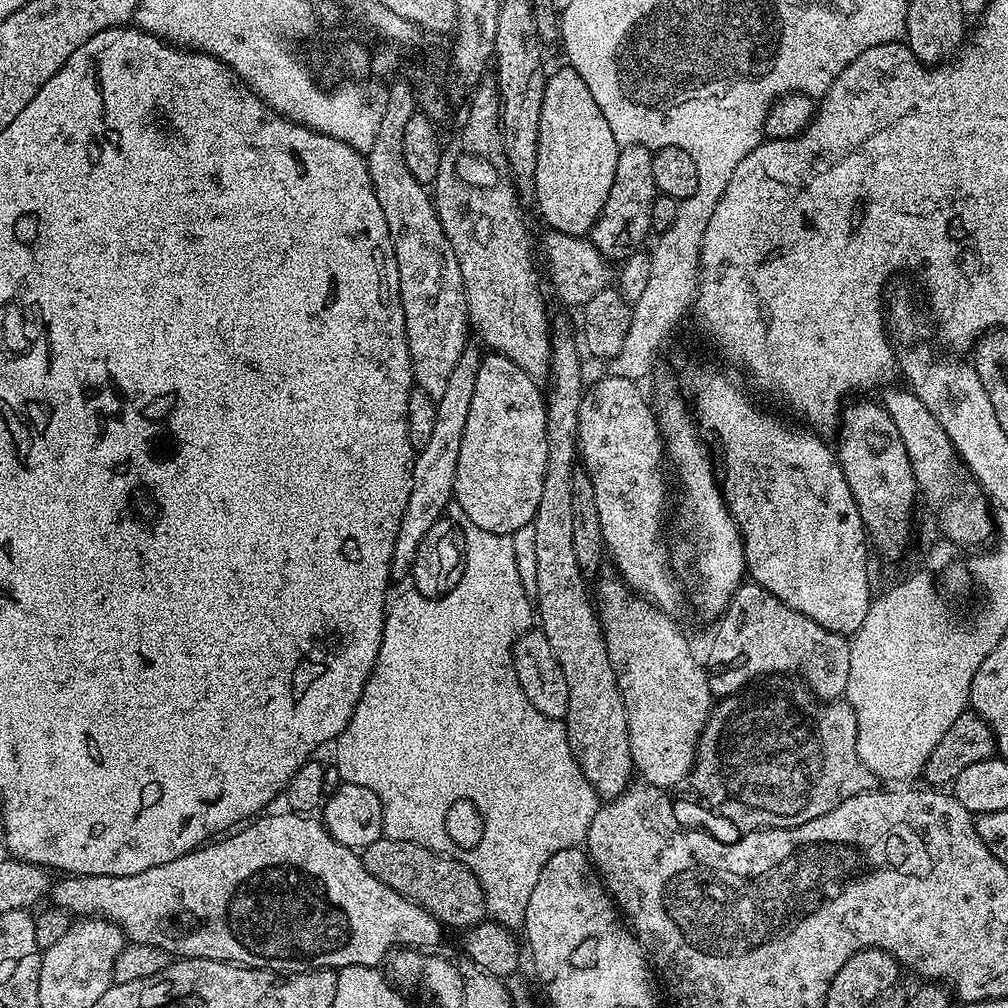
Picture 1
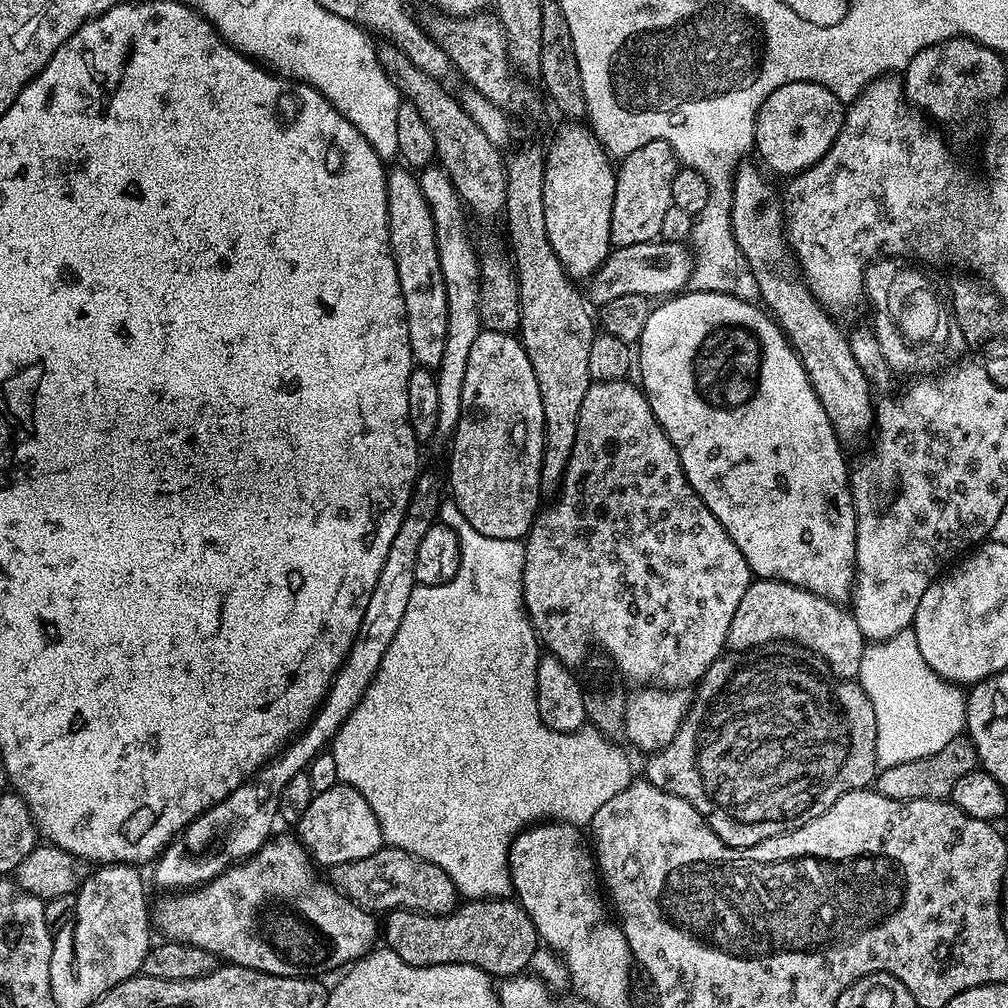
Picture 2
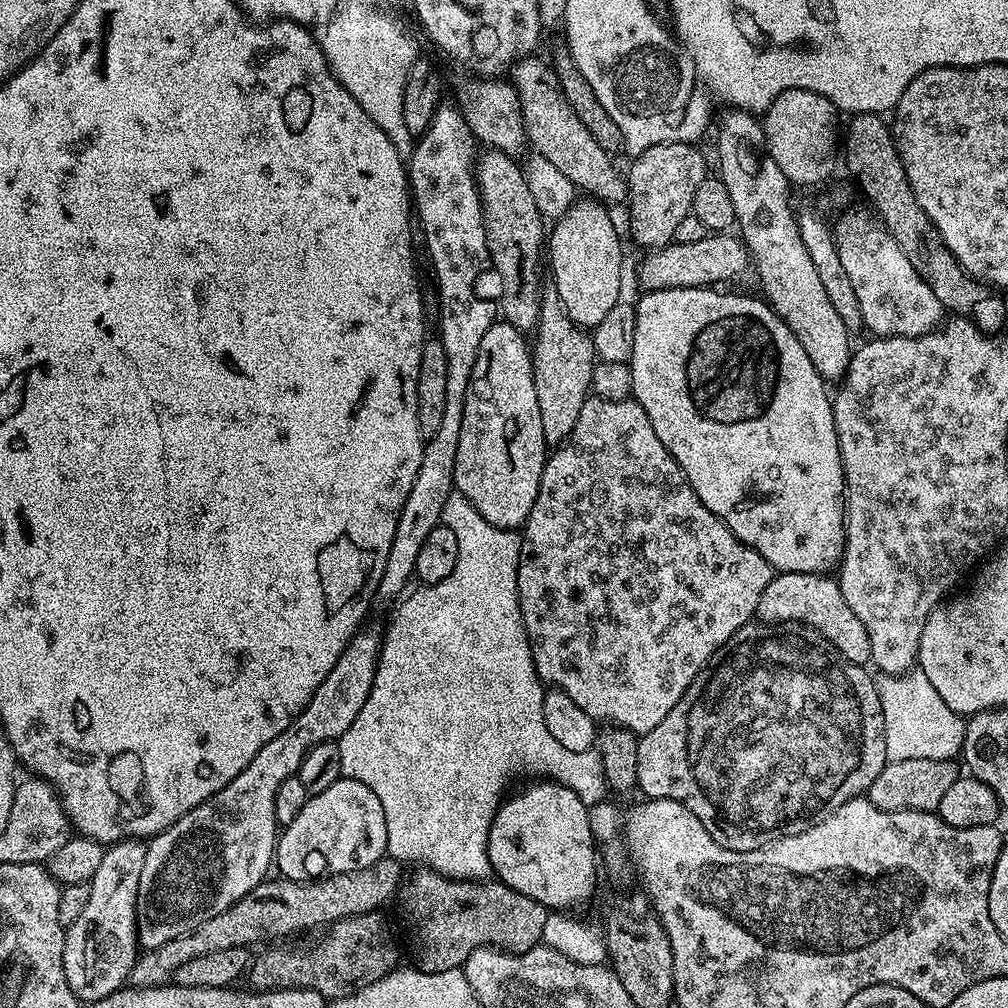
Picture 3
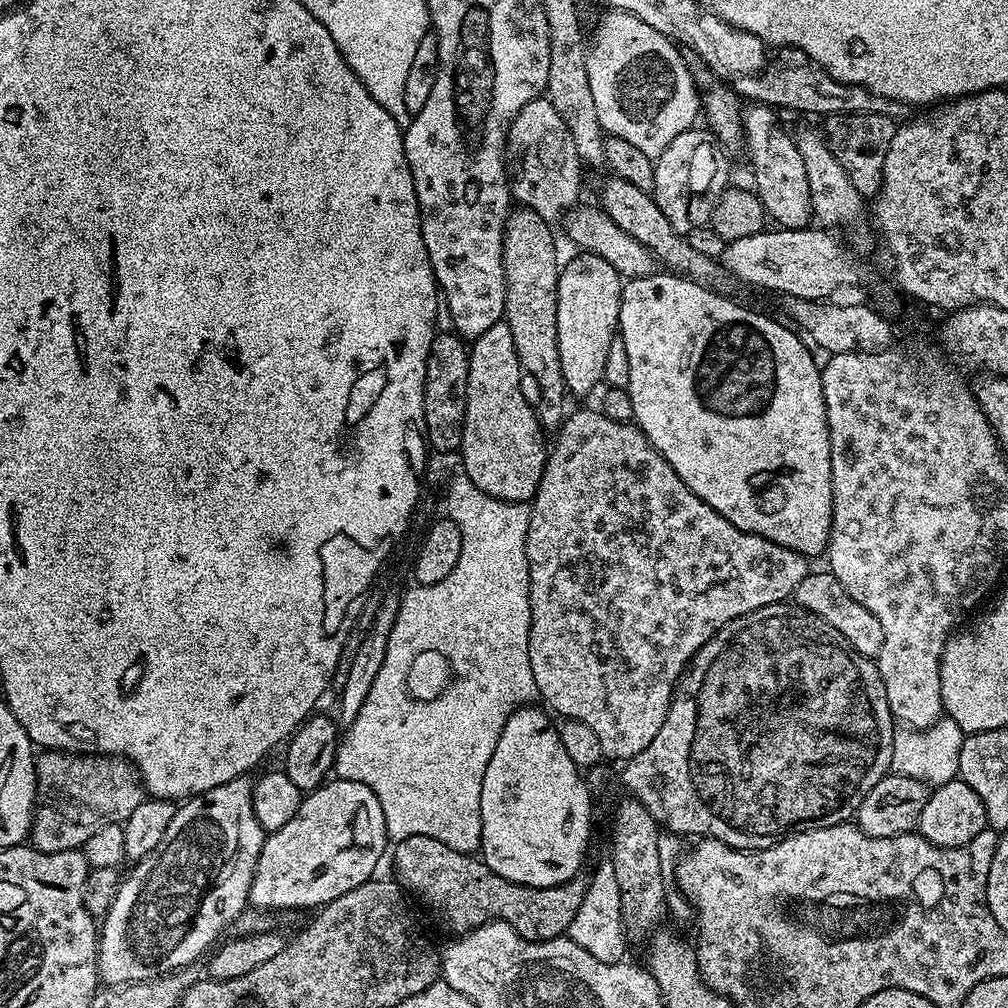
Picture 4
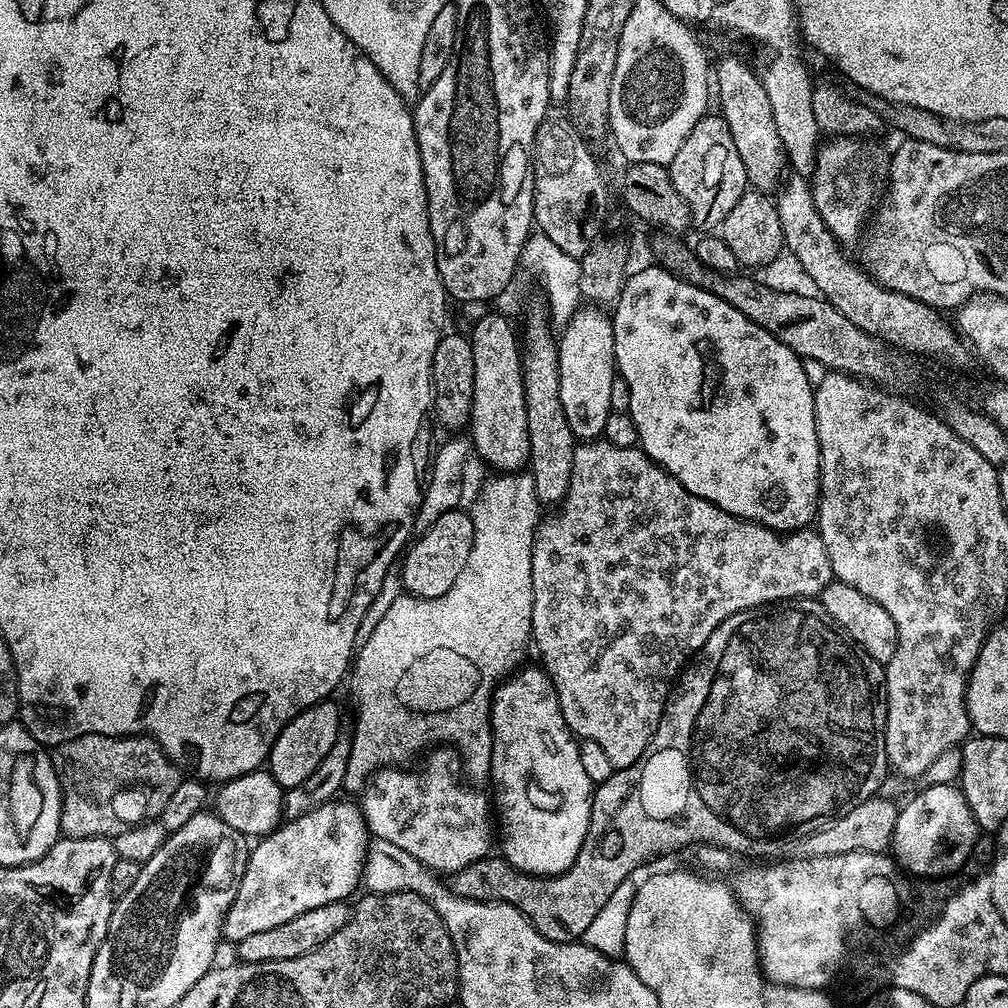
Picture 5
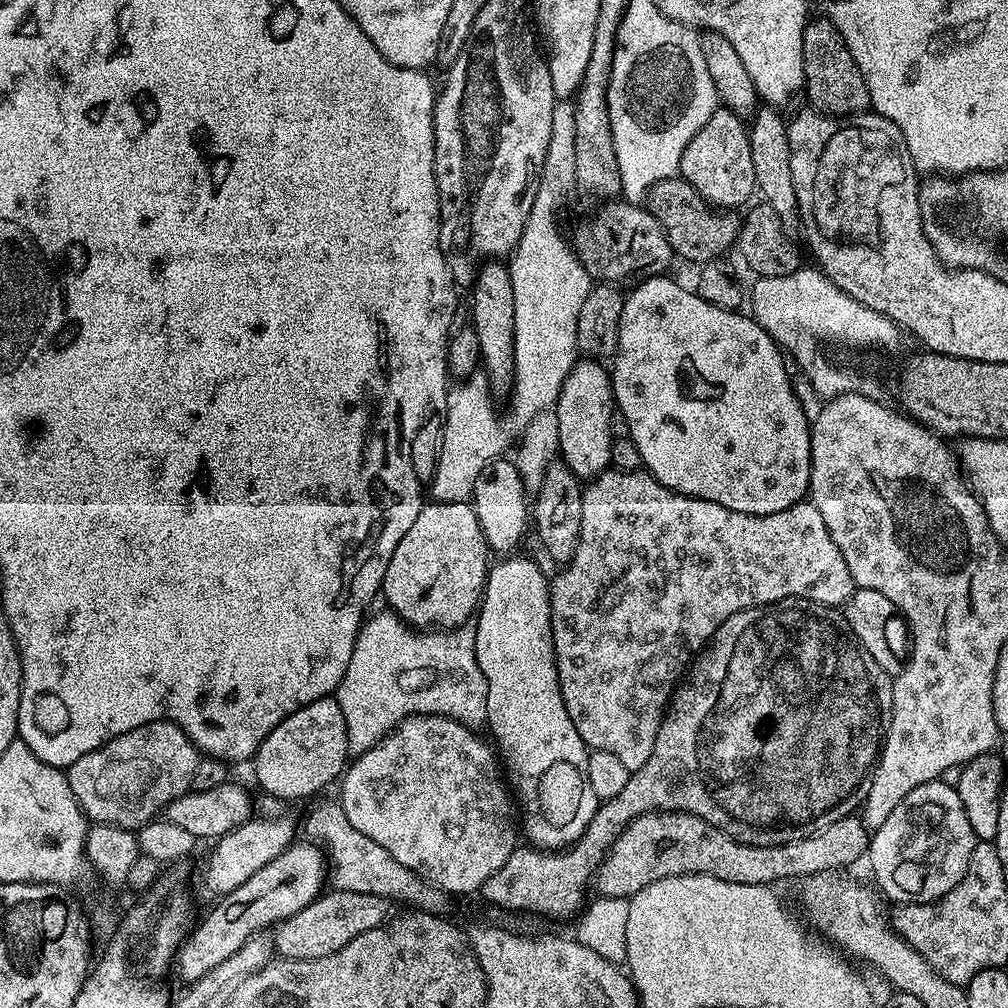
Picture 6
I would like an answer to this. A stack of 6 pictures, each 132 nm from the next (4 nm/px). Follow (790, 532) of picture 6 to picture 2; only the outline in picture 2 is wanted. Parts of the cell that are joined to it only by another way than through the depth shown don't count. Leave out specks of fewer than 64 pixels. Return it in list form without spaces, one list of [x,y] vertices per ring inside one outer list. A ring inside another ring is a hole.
[[[615,380],[589,384],[586,398],[582,398],[582,410],[578,414],[578,434],[574,438],[574,450],[570,454],[570,462],[566,466],[560,487],[549,504],[552,505],[549,508],[547,505],[537,515],[536,521],[532,523],[532,528],[523,541],[524,611],[541,645],[551,655],[557,656],[563,664],[577,666],[576,664],[582,663],[587,658],[588,651],[597,644],[613,660],[611,663],[624,680],[628,682],[633,680],[633,685],[636,686],[676,690],[686,686],[682,684],[694,680],[703,681],[708,667],[719,660],[725,651],[730,634],[730,622],[734,622],[738,602],[742,602],[742,594],[746,594],[754,577],[746,558],[742,558],[742,550],[734,546],[730,534],[726,534],[718,518],[710,514],[706,502],[702,502],[702,498],[698,498],[698,494],[690,486],[682,470],[682,462],[678,458],[676,447],[670,442],[670,438],[666,438],[662,426],[654,418],[654,410],[650,410],[648,397],[635,383]]]

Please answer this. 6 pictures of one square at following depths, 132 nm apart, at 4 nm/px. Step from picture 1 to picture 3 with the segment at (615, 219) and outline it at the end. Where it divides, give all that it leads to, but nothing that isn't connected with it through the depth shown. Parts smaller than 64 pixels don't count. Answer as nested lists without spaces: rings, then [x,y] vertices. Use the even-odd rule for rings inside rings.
[[[677,142],[675,144],[659,144],[650,146],[645,152],[639,153],[632,164],[632,169],[627,169],[626,179],[628,182],[628,224],[632,227],[632,236],[646,250],[655,250],[664,247],[665,244],[673,243],[674,229],[682,222],[682,218],[690,215],[694,202],[694,190],[706,179],[704,172],[708,164],[704,161],[702,153],[696,149],[697,145],[692,142]]]

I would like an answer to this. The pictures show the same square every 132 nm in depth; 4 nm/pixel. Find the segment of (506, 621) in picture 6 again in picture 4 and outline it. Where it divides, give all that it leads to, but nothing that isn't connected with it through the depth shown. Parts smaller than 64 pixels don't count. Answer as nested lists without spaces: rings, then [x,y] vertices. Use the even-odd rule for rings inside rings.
[[[525,706],[510,714],[506,726],[502,726],[498,746],[494,746],[494,754],[490,754],[486,775],[482,777],[482,838],[479,851],[484,864],[490,866],[494,874],[531,888],[553,888],[577,879],[579,872],[576,871],[584,864],[588,839],[592,836],[593,793],[581,768],[574,758],[570,758],[570,754],[566,754],[559,727],[555,723],[552,725],[553,717],[543,707],[536,707]]]

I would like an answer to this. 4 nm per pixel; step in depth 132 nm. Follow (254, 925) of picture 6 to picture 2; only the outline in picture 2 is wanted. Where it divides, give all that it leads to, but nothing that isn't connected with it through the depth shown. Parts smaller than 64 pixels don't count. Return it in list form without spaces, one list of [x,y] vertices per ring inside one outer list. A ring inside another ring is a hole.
[[[342,783],[313,795],[310,806],[306,806],[306,814],[302,814],[300,819],[298,839],[320,866],[335,866],[354,862],[358,858],[370,858],[370,854],[374,854],[384,844],[378,818],[374,818],[374,810],[370,810],[370,802],[366,802],[358,790]]]

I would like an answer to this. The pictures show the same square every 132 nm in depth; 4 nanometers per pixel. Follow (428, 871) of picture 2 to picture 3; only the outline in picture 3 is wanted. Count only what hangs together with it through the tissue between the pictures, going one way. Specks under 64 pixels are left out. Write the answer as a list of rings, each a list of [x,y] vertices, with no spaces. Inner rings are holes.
[[[382,858],[362,870],[350,870],[342,874],[325,876],[323,878],[309,878],[307,880],[286,880],[283,878],[265,879],[264,883],[258,885],[250,894],[246,894],[234,906],[222,910],[222,914],[214,914],[214,918],[206,918],[202,926],[182,934],[180,938],[174,938],[157,948],[150,948],[141,951],[136,957],[131,983],[137,988],[157,988],[160,984],[167,984],[173,979],[182,966],[182,962],[190,962],[190,958],[198,958],[201,954],[211,954],[214,950],[230,950],[231,948],[248,948],[256,944],[259,940],[264,942],[280,942],[283,936],[288,936],[291,932],[304,932],[307,928],[323,929],[325,926],[341,920],[347,916],[357,916],[383,909],[384,903],[388,899],[397,895],[402,884],[402,872],[400,876],[401,861],[391,858]]]

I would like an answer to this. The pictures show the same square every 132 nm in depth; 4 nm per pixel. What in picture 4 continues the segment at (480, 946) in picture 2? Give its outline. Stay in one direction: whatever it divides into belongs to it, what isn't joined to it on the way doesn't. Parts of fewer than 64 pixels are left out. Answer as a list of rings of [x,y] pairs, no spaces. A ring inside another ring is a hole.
[[[411,836],[395,841],[393,848],[396,849],[393,852],[391,849],[390,860],[392,856],[392,864],[396,867],[394,876],[400,887],[409,897],[417,896],[452,934],[463,934],[490,920],[501,920],[527,940],[558,940],[567,933],[570,922],[574,922],[574,914],[578,914],[578,906],[582,906],[586,884],[580,878],[568,880],[553,888],[531,888],[494,874],[494,870],[490,870],[490,866],[486,866],[479,855],[450,850],[450,846],[438,842],[438,838]]]

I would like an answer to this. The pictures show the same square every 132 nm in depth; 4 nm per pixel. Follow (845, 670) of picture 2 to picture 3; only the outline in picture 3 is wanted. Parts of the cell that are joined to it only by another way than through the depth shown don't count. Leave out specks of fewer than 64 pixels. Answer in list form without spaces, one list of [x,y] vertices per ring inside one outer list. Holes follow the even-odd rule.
[[[781,572],[773,575],[770,586],[766,586],[766,590],[762,590],[762,596],[758,598],[756,616],[764,619],[768,624],[774,623],[775,620],[801,620],[802,623],[809,624],[809,629],[821,632],[832,643],[834,650],[838,650],[838,654],[849,660],[851,664],[867,665],[872,659],[870,634],[866,634],[866,626],[862,626],[858,614],[854,614],[854,610],[846,606],[846,598],[842,598],[840,581],[831,575],[801,572]]]

